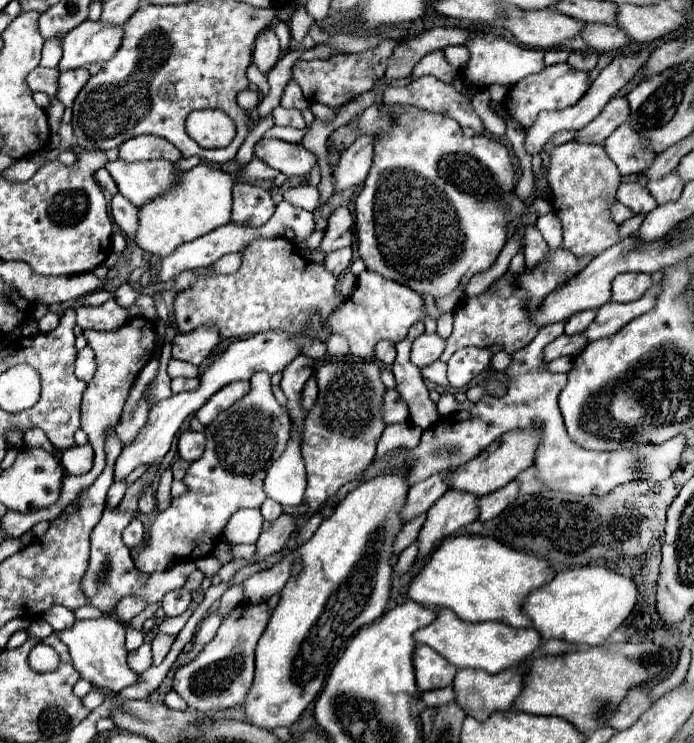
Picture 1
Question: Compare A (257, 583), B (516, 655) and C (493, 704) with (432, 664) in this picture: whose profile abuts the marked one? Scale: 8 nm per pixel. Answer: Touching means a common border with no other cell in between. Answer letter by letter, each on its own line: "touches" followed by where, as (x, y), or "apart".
A: apart
B: touches (440, 654)
C: touches (454, 677)

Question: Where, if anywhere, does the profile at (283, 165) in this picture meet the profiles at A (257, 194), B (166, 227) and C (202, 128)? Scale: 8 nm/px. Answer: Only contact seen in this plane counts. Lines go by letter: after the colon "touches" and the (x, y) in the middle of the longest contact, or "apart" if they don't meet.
A: apart
B: touches (267, 163)
C: apart

